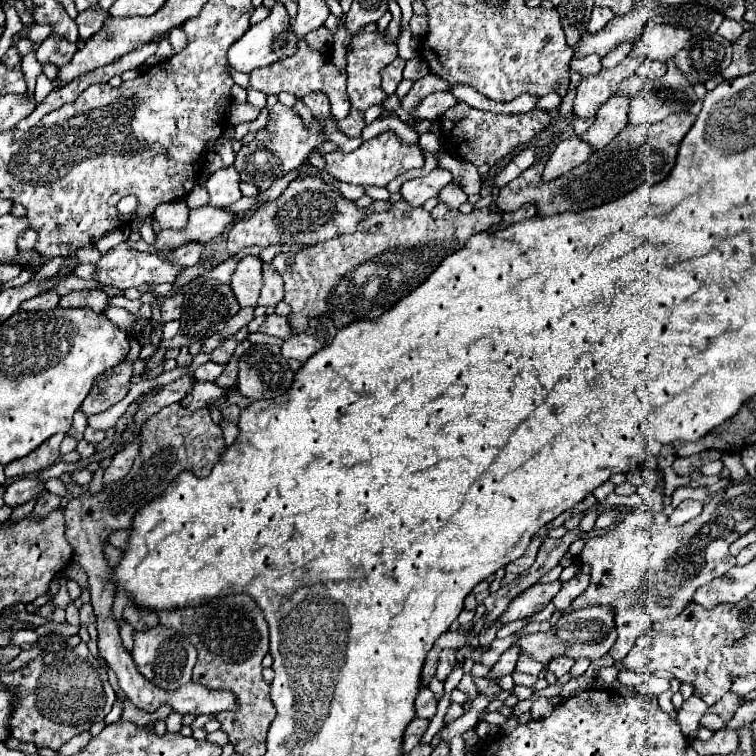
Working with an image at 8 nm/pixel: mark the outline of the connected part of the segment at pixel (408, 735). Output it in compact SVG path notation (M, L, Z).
M412 719L408 723L408 727L404 731L404 741L402 741L402 751L404 753L410 753L418 745L418 741L420 741L422 733L426 731L428 723L430 723L430 719Z

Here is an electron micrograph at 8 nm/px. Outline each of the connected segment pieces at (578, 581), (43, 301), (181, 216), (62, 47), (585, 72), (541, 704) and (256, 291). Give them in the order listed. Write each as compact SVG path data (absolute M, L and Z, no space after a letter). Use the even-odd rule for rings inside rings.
M580 573L580 575L576 575L574 579L566 581L566 583L562 585L560 593L552 599L552 603L556 605L556 609L566 609L568 605L572 605L572 601L586 591L588 583L590 583L590 575L584 575L584 573Z
M52 291L52 293L42 293L40 297L34 297L34 299L24 301L22 311L26 311L26 309L30 309L30 311L38 311L38 309L56 309L56 307L58 307L58 301L60 301L60 295L58 295L56 291Z
M184 200L172 201L159 205L152 215L153 230L163 229L182 230L186 227L189 217L189 209Z
M46 37L42 41L42 45L36 51L36 59L40 65L56 65L58 69L62 69L64 65L68 65L72 61L72 55L78 51L78 47L74 43L64 41L62 37Z
M596 54L584 58L574 58L570 66L572 69L578 71L582 77L596 74L602 69L601 58Z
M536 699L532 703L532 709L530 709L530 715L532 719L542 719L542 717L548 717L552 713L554 705L550 703L550 699Z
M242 257L232 275L232 291L240 303L240 307L256 307L262 287L262 261L260 257Z

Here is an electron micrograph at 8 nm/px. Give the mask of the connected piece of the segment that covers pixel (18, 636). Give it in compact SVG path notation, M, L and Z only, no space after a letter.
M16 631L10 639L12 645L24 645L24 643L36 643L38 641L38 635L34 631Z

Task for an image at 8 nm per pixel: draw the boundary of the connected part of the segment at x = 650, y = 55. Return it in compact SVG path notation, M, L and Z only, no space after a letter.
M672 25L644 27L644 33L636 39L632 55L652 61L668 61L690 41L690 37L692 35L686 29L676 29Z

